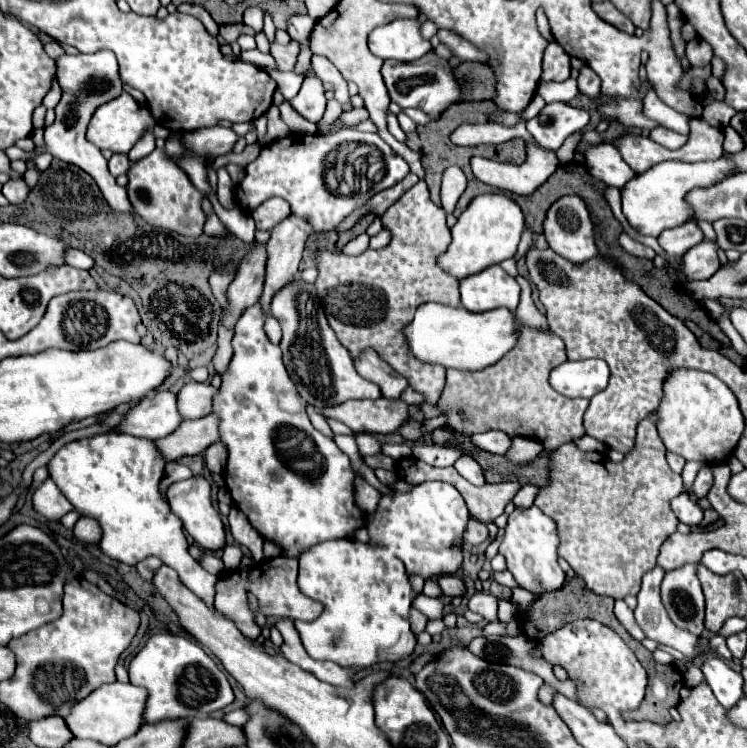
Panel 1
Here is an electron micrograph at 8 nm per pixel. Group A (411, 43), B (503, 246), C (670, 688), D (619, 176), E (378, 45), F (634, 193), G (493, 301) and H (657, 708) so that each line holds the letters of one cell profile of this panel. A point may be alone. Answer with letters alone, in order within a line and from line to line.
A E
B
C H
D
F
G

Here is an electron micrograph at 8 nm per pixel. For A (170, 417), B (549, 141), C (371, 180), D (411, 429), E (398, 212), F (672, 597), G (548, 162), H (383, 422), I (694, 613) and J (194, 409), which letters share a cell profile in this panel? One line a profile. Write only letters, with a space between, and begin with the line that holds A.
A
B
C
D
E
F I
G
H
J

